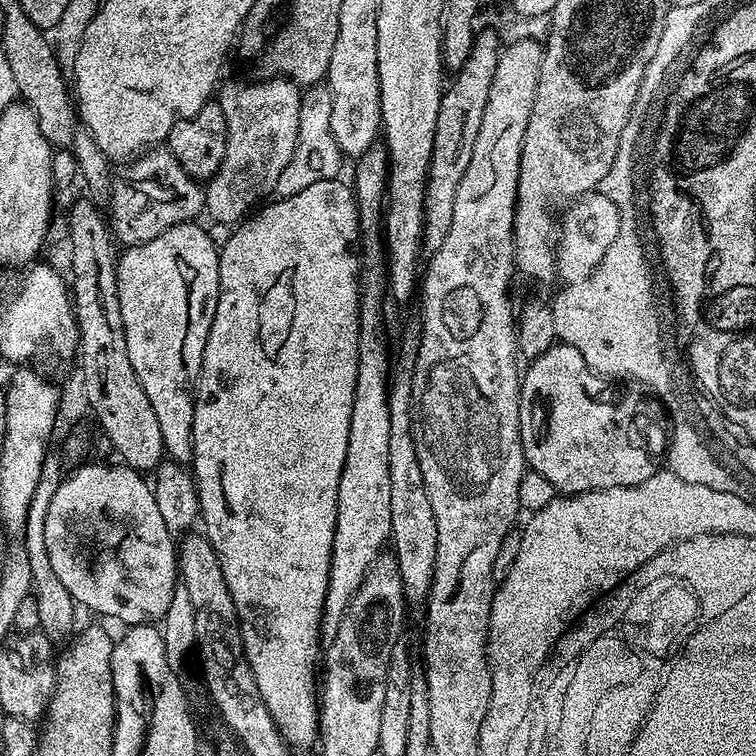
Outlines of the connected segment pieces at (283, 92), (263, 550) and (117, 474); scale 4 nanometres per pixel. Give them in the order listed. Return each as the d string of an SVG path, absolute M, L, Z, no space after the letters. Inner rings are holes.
M272 77L272 84L267 80L225 81L219 87L218 102L226 117L227 140L222 164L205 185L205 213L212 222L241 223L264 196L275 191L279 175L286 170L297 145L301 95L299 85L284 77ZM264 88L268 88L268 96L264 96Z
M337 178L314 182L314 186L306 186L306 190L299 194L273 199L273 204L265 203L259 210L253 211L220 248L218 306L214 310L214 322L206 338L200 378L196 382L191 467L194 469L196 491L200 494L202 532L214 546L218 562L222 562L226 586L230 586L234 606L238 606L246 654L250 668L254 670L255 681L262 690L263 701L280 728L282 738L293 750L308 748L312 743L315 745L320 735L321 701L318 699L318 684L316 686L316 659L319 661L322 656L320 640L322 641L324 603L332 562L334 528L338 518L338 478L342 478L342 468L350 460L347 443L354 405L354 388L358 377L362 283L362 260L358 255L358 245L361 243L360 215L355 191L342 181L343 179Z
M88 464L85 468L80 468L77 472L70 471L60 481L57 492L54 494L50 502L49 512L46 514L45 520L45 542L46 554L50 556L51 565L54 566L54 571L58 574L59 581L66 586L66 590L72 595L72 599L77 605L85 604L92 612L101 612L104 616L109 616L113 621L120 621L120 535L126 531L124 524L124 515L127 514L128 500L124 496L128 496L132 492L132 488L136 488L142 480L141 473L135 470L129 470L127 467L120 466L116 469L112 464Z

